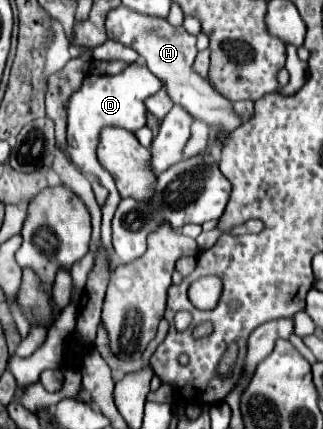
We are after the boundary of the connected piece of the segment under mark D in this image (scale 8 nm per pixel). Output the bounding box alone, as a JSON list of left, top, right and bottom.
[67,62,161,271]

